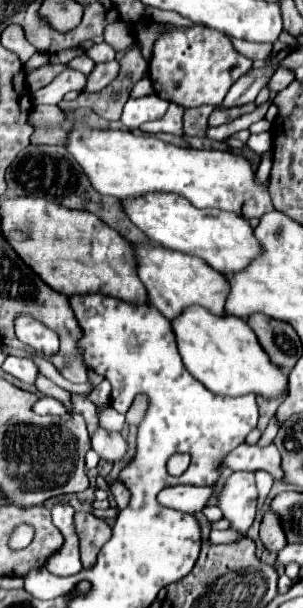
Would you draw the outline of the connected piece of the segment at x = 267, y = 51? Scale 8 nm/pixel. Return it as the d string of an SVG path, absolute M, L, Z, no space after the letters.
M232 38L232 42L236 50L250 60L265 60L272 56L272 44L254 44L254 42L244 42L236 38Z

